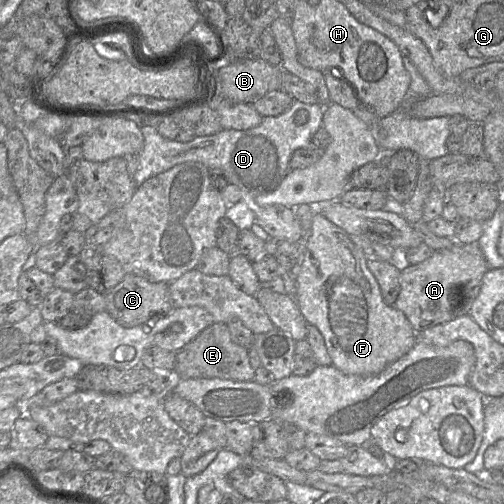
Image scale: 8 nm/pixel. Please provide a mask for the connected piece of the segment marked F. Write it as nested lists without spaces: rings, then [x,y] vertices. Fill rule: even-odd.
[[[315,213],[313,215],[309,237],[306,242],[305,251],[297,274],[297,292],[294,299],[306,322],[309,325],[315,326],[323,336],[327,351],[332,359],[332,365],[347,374],[378,374],[389,364],[405,355],[416,343],[416,332],[404,313],[394,305],[391,306],[384,302],[379,285],[375,277],[367,268],[367,261],[368,260],[357,245],[357,242],[354,242],[342,229],[329,222],[328,219],[320,213]]]

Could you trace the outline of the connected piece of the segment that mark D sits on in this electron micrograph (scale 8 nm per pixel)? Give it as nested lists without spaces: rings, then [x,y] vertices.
[[[293,101],[284,113],[263,117],[256,127],[246,130],[222,129],[212,135],[195,136],[189,142],[169,140],[161,136],[157,128],[142,125],[140,131],[144,145],[138,153],[139,165],[133,175],[133,181],[137,187],[148,178],[177,164],[189,161],[202,163],[210,170],[219,170],[228,183],[236,185],[244,192],[244,199],[227,205],[224,217],[230,219],[239,230],[250,229],[255,223],[255,212],[252,209],[254,199],[278,187],[290,171],[289,161],[293,152],[307,148],[311,137],[322,127],[323,110],[324,107],[318,103]]]

